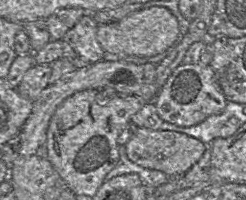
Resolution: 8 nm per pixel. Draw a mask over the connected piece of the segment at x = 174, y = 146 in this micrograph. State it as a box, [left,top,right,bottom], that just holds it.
[125,128,208,178]

